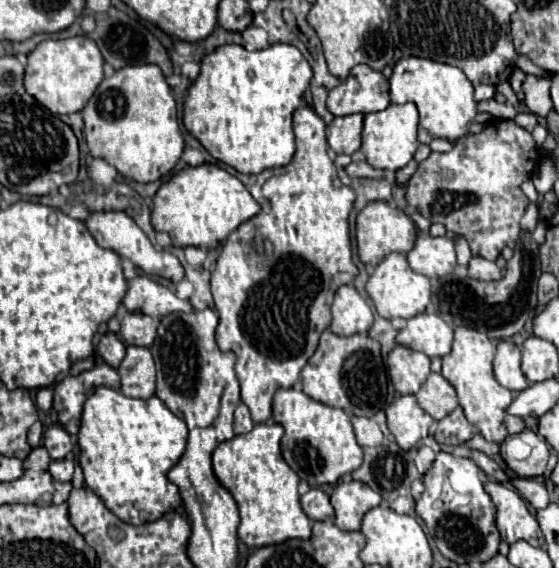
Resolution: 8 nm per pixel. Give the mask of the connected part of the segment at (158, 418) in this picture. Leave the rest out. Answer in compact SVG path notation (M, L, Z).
M98 386L84 402L80 432L78 432L80 452L76 456L76 462L84 470L86 486L102 498L102 502L112 514L116 514L122 522L128 524L146 524L158 520L164 512L178 508L182 502L178 486L172 484L166 478L166 474L184 454L186 436L188 436L186 422L174 416L158 396L152 396L148 400L138 400L124 396L120 390Z

